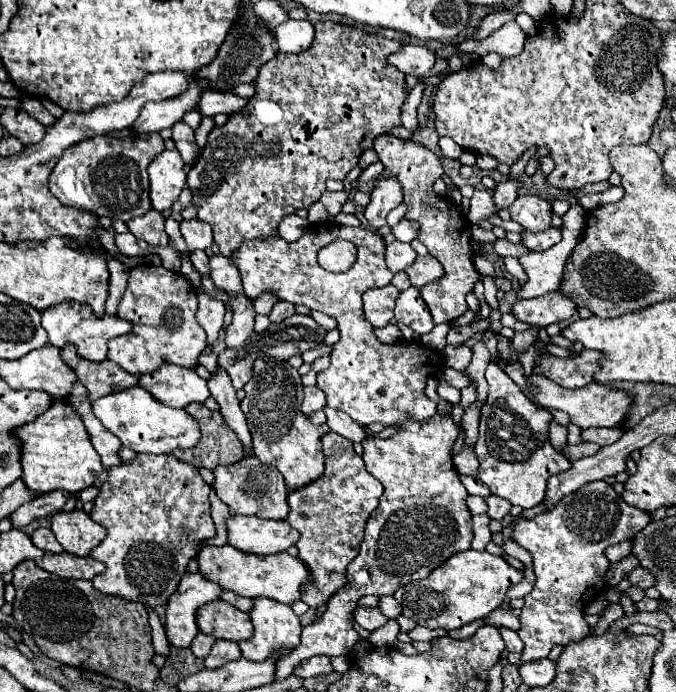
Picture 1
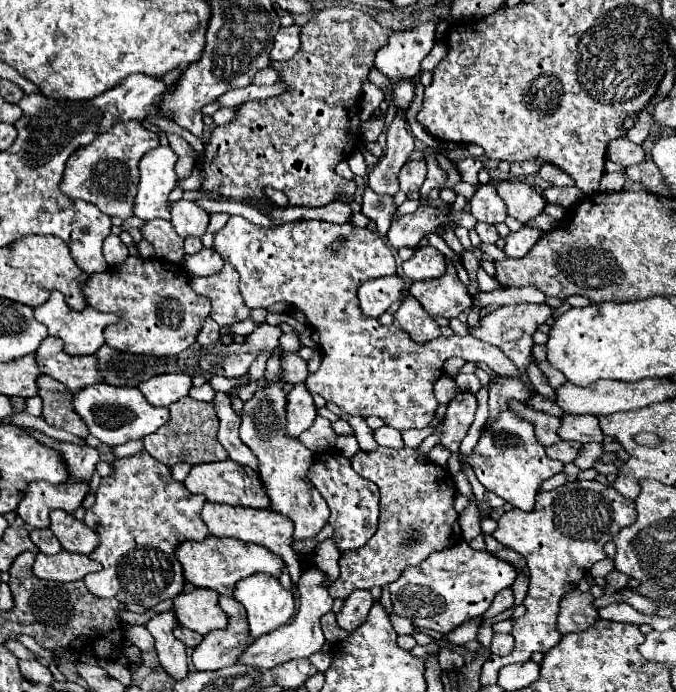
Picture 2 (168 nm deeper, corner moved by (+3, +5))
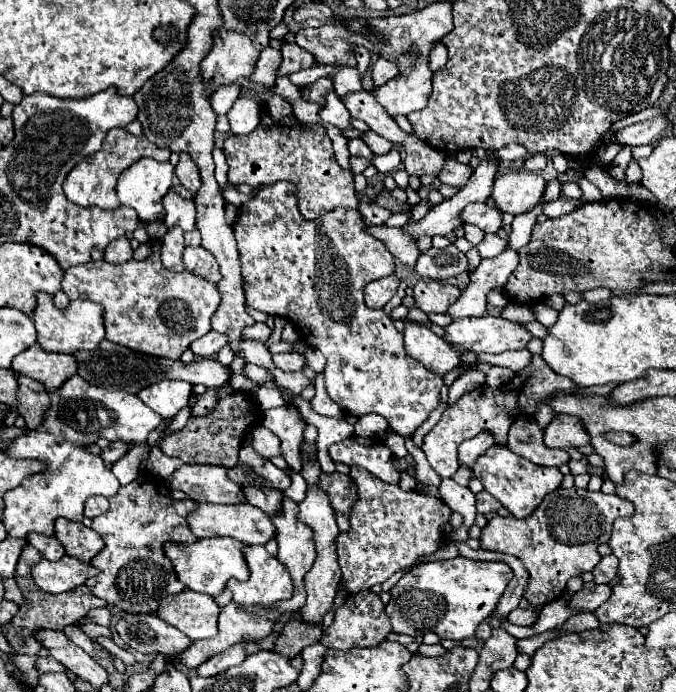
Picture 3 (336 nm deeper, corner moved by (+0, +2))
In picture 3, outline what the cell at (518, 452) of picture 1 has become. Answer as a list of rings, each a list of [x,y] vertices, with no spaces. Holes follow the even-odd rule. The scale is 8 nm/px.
[[[493,445],[489,451],[485,451],[475,467],[473,475],[481,479],[485,491],[493,493],[495,499],[501,501],[501,505],[515,517],[529,517],[533,509],[543,501],[543,497],[551,491],[555,491],[563,483],[563,475],[557,467],[541,467],[535,463],[529,463],[527,459],[521,459],[519,455],[511,453],[505,445]]]

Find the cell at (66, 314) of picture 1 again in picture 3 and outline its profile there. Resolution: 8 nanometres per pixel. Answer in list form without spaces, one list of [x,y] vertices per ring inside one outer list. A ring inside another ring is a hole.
[[[37,293],[37,307],[33,311],[33,321],[37,329],[37,343],[45,351],[55,351],[55,353],[75,353],[79,349],[95,349],[103,337],[105,337],[105,327],[103,327],[103,311],[101,305],[85,299],[71,301],[69,307],[57,309],[53,305],[53,299],[47,293]]]

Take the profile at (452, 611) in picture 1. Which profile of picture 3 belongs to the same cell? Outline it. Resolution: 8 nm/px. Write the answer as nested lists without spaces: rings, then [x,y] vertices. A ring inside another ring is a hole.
[[[465,557],[421,563],[405,573],[397,585],[391,589],[391,601],[385,605],[385,613],[391,619],[393,633],[405,633],[411,637],[423,637],[425,633],[435,633],[441,639],[467,639],[473,637],[477,625],[493,611],[507,583],[511,581],[513,571],[503,561],[473,561]]]

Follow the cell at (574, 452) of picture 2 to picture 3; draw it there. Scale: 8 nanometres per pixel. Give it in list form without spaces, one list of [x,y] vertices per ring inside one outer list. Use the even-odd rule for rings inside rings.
[[[519,417],[509,427],[507,447],[515,455],[529,459],[537,465],[563,465],[569,461],[569,453],[565,449],[549,449],[543,445],[544,429],[541,429],[531,417]]]

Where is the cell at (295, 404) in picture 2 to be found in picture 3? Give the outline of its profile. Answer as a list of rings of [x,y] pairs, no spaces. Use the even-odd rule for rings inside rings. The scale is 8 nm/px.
[[[277,407],[261,413],[259,425],[265,425],[281,439],[281,455],[287,461],[289,469],[295,473],[301,473],[301,455],[299,455],[299,443],[303,439],[305,421],[301,421],[301,413],[297,409],[289,407]],[[265,415],[265,421],[263,421]]]

